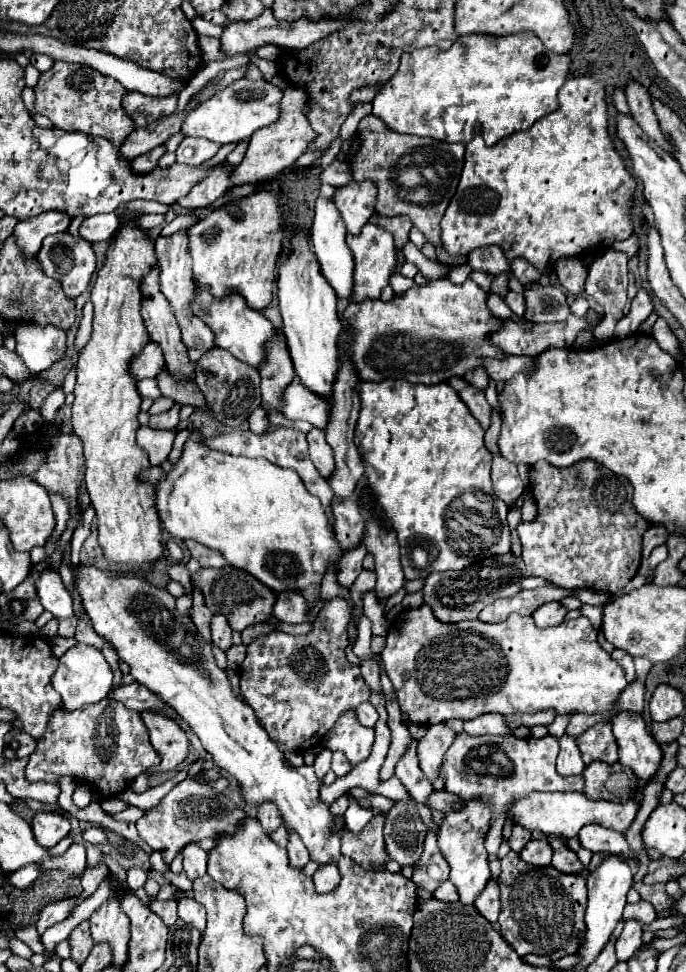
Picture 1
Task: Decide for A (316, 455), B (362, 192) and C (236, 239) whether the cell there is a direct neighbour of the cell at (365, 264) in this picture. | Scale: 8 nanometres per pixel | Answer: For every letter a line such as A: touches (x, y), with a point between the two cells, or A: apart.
A: apart
B: touches (359, 232)
C: apart

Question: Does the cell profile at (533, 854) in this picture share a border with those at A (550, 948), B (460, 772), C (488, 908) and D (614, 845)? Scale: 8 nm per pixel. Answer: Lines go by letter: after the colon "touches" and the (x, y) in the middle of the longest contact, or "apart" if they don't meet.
A: touches (530, 863)
B: apart
C: apart
D: apart

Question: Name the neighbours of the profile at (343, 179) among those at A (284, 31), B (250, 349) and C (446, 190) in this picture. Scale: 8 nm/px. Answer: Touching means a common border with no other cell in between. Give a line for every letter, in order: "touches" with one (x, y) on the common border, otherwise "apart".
A: apart
B: apart
C: touches (351, 169)

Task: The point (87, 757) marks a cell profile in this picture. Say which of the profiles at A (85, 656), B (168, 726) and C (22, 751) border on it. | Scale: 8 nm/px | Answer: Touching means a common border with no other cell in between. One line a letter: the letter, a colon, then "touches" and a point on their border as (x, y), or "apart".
A: touches (82, 705)
B: touches (150, 742)
C: touches (33, 750)

